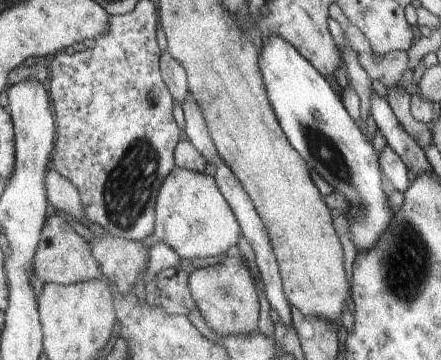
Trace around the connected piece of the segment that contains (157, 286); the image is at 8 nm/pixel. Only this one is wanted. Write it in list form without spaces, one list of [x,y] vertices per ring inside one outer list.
[[[185,269],[163,271],[146,285],[144,299],[151,307],[161,307],[169,315],[190,316],[199,303],[191,290],[191,274]]]

